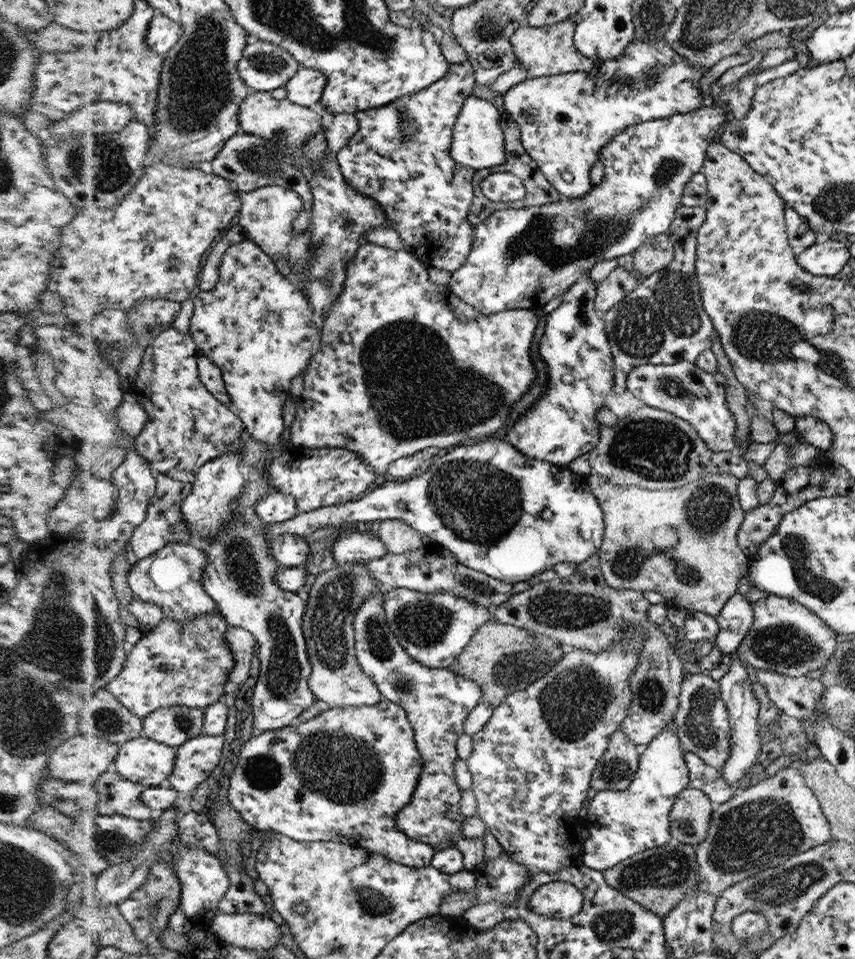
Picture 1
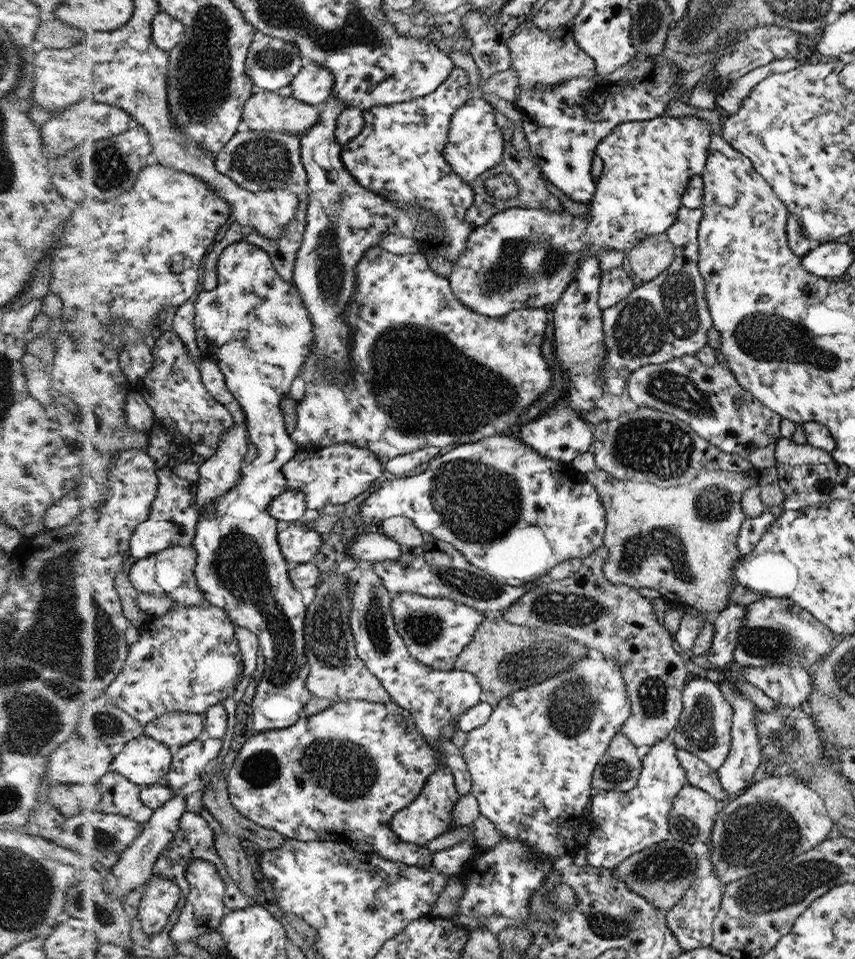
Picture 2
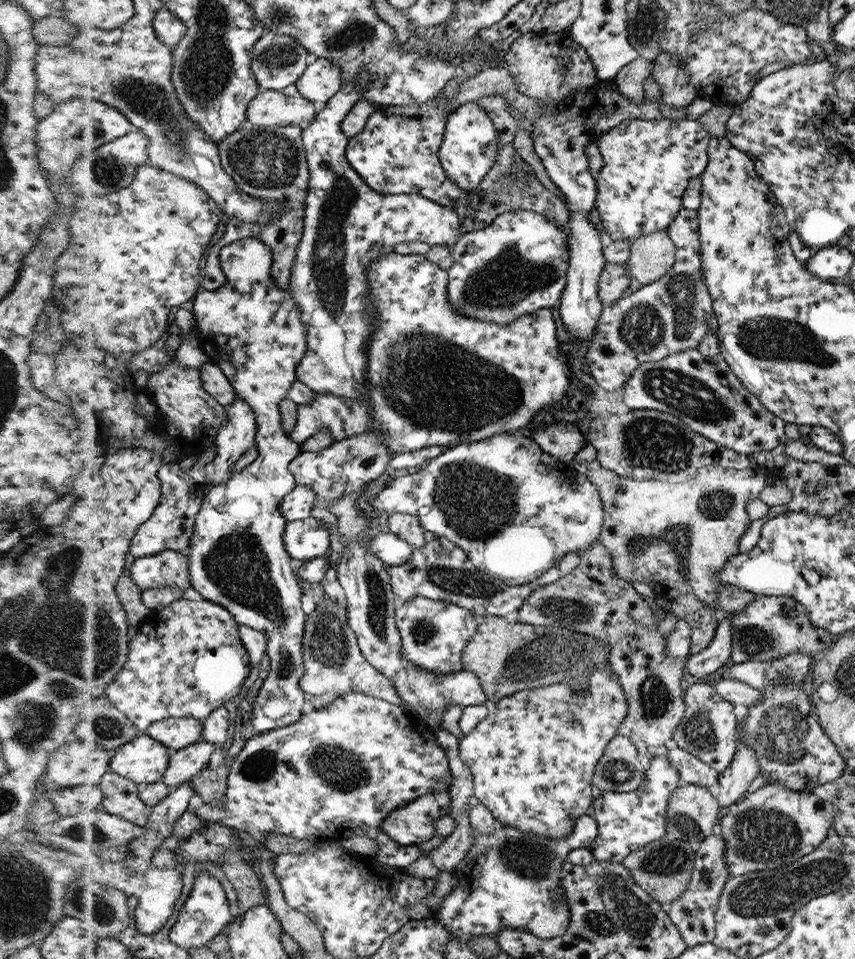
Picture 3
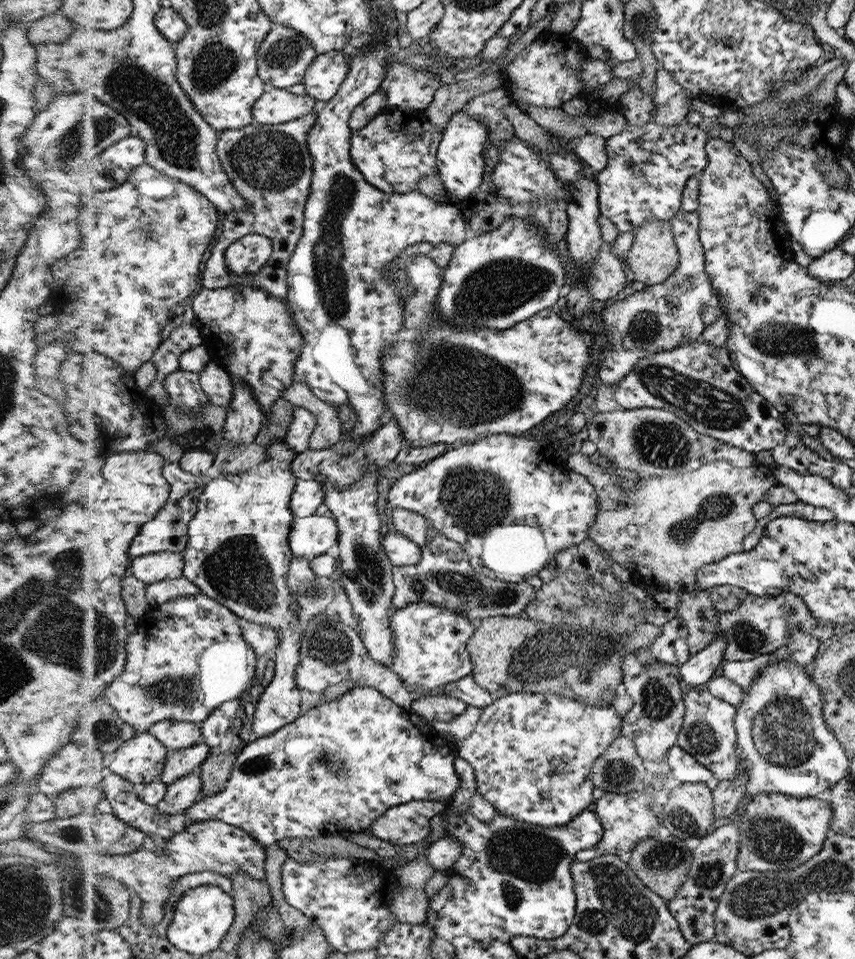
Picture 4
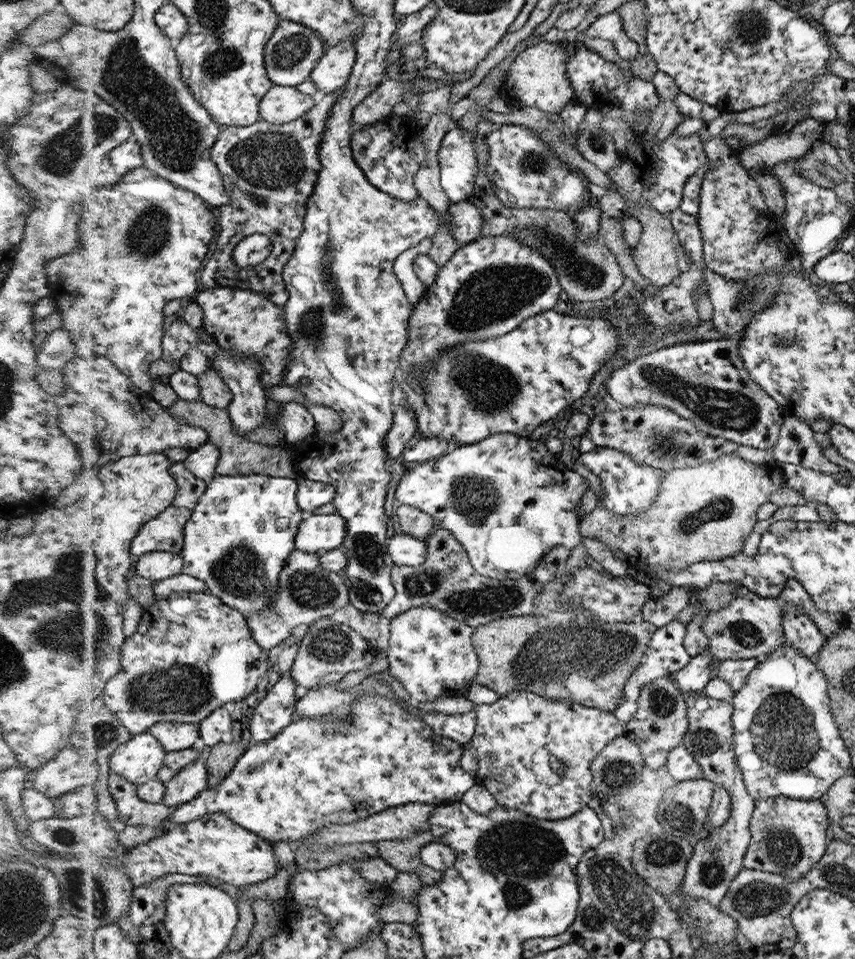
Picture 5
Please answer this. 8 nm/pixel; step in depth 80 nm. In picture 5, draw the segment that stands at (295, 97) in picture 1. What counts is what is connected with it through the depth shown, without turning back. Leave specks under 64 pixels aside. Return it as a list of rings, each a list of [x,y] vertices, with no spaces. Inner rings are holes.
[[[351,36],[344,42],[327,49],[311,76],[318,89],[326,94],[332,94],[350,80],[358,56],[357,45],[356,36]]]

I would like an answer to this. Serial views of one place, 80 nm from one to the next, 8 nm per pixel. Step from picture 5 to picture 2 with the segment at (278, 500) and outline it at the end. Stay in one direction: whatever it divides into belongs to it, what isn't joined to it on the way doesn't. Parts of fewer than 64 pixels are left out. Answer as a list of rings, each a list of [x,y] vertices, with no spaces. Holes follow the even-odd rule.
[[[244,241],[233,244],[228,247],[227,250],[223,252],[221,260],[219,263],[219,287],[212,289],[211,291],[201,290],[195,299],[197,306],[197,341],[199,347],[202,349],[202,354],[206,359],[212,359],[216,361],[225,372],[227,376],[228,386],[231,391],[235,393],[237,401],[239,402],[241,409],[247,416],[247,424],[249,424],[249,437],[252,440],[252,444],[258,446],[259,448],[259,458],[252,464],[247,464],[242,468],[242,480],[238,487],[233,488],[228,494],[221,496],[219,502],[215,502],[207,514],[202,515],[201,521],[198,526],[197,537],[195,538],[194,548],[199,552],[199,566],[197,566],[197,576],[199,578],[200,588],[207,594],[207,600],[209,603],[218,606],[228,612],[228,615],[232,618],[232,621],[236,622],[236,625],[241,625],[242,627],[250,628],[262,641],[263,654],[267,657],[268,671],[267,675],[264,676],[264,680],[260,684],[257,690],[256,698],[254,699],[255,706],[255,729],[260,733],[265,733],[268,731],[280,730],[283,728],[290,728],[294,726],[302,717],[305,716],[306,704],[312,700],[314,697],[313,692],[308,688],[308,679],[310,679],[311,668],[307,657],[307,614],[309,612],[308,606],[304,604],[304,594],[300,589],[295,587],[292,582],[290,570],[292,564],[287,561],[284,556],[282,545],[280,544],[279,534],[280,526],[282,522],[277,518],[274,518],[269,512],[270,503],[273,503],[276,498],[280,497],[281,494],[290,491],[289,480],[285,476],[283,468],[288,464],[302,448],[292,436],[290,432],[286,430],[286,418],[284,418],[284,410],[282,410],[282,402],[285,398],[291,397],[291,392],[293,389],[293,384],[295,380],[302,376],[303,368],[307,364],[309,356],[315,350],[315,344],[317,343],[317,334],[315,331],[315,322],[313,321],[311,312],[306,306],[304,295],[297,289],[294,282],[288,282],[284,277],[282,277],[278,269],[276,269],[275,262],[273,261],[273,256],[264,250],[261,246],[254,244],[252,242]]]

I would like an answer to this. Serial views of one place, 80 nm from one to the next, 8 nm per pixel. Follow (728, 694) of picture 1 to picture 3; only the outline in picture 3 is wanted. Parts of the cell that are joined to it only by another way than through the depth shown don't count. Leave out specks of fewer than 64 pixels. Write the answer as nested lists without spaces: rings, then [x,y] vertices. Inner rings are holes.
[[[740,728],[737,730],[738,752],[730,768],[719,775],[719,786],[715,796],[718,797],[719,806],[722,811],[735,805],[740,800],[752,780],[756,778],[761,770],[756,752],[752,752],[750,746],[739,740]]]

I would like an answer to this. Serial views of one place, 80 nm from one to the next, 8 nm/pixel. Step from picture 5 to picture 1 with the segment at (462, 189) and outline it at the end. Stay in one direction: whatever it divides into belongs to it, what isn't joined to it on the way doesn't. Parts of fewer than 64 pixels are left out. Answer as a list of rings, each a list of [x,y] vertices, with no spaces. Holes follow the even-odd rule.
[[[471,94],[456,119],[454,139],[451,145],[451,157],[463,165],[464,168],[472,168],[475,171],[491,169],[505,164],[506,158],[506,134],[500,128],[500,119],[503,115],[488,99],[474,97]]]

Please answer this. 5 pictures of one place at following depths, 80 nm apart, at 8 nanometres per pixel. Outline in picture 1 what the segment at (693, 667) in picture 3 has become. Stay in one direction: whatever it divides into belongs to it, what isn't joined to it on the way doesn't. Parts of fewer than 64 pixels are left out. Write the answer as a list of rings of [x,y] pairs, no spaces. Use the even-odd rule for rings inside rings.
[[[737,590],[720,615],[715,618],[718,624],[715,646],[730,656],[736,652],[752,626],[753,615],[752,603]]]

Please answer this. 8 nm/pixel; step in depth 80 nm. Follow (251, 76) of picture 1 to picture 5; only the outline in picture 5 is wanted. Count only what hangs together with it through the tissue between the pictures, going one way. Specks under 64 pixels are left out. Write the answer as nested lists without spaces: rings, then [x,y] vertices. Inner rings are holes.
[[[284,19],[280,23],[279,30],[271,38],[271,42],[267,44],[269,76],[276,85],[280,86],[295,87],[304,84],[314,74],[327,49],[326,40],[314,28],[295,20]]]

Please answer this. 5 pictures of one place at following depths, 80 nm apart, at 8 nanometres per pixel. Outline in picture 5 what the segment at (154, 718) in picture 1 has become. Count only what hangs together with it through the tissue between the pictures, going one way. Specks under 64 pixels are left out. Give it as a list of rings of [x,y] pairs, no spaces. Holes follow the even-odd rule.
[[[163,722],[151,728],[168,752],[192,749],[200,740],[202,732],[199,723]]]

